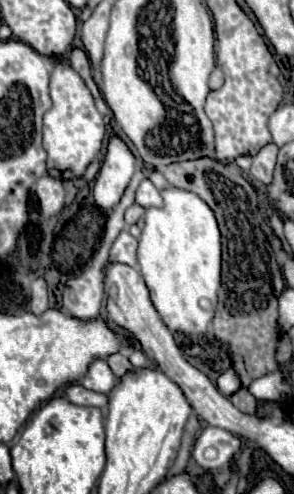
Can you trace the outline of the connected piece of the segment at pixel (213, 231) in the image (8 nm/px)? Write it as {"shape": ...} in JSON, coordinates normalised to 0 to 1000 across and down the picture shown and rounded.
{"shape":[[[602,379],[548,387],[561,415],[493,431],[466,528],[514,609],[582,670],[629,678],[697,678],[738,617],[752,577],[752,472],[731,431],[670,391]]]}

